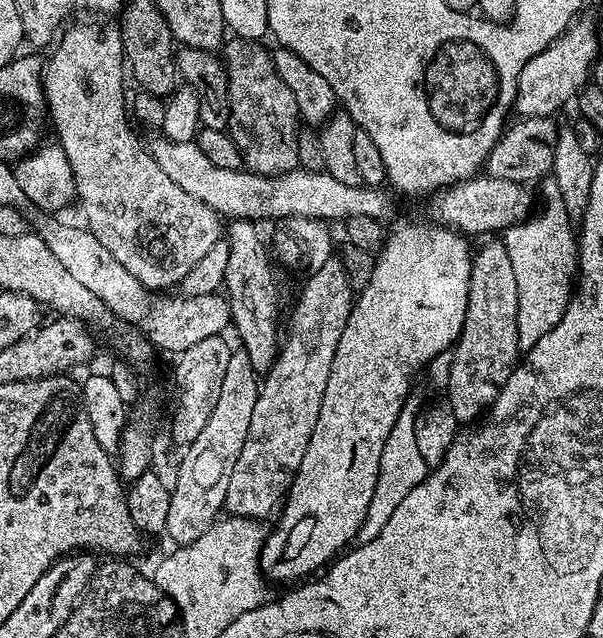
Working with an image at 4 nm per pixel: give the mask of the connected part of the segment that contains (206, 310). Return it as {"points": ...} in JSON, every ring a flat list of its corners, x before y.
{"points":[[28,206,25,214,30,230,39,235,41,241,45,241,45,245,49,245,49,250,56,255,57,261,61,261,65,270,80,285,85,285,85,289,89,289,89,293,93,293,93,297,101,297,105,306,115,314,116,320,138,329,150,341,152,347,160,352,180,353,187,349,193,349,193,345,197,345,199,341,205,341,207,337,214,335,222,336,226,332,226,327,228,330,232,326,231,305,222,294,161,299,157,296,160,294,147,288,141,281,137,281,137,277,133,277,133,273,129,273,129,269,125,269,125,265,121,265,121,261,117,261,117,257,113,257,113,253,109,253,109,249,105,249,105,245,101,245,101,241,97,241,97,237,93,237,93,233,87,230,86,226,74,227,71,223,62,223,59,217,54,214,40,211,38,207,33,206]]}

